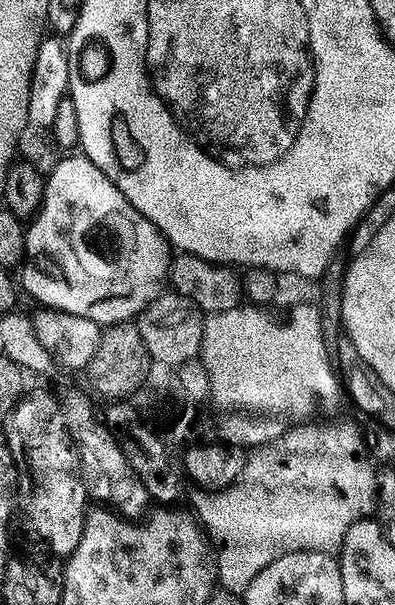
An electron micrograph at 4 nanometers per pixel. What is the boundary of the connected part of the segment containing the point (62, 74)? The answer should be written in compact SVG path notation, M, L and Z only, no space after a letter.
M55 38L42 39L37 51L27 98L27 122L23 126L19 145L20 159L42 174L48 174L59 159L59 149L53 141L55 113L57 113L59 102L67 99L69 91L69 53L66 45L59 43L61 42Z

